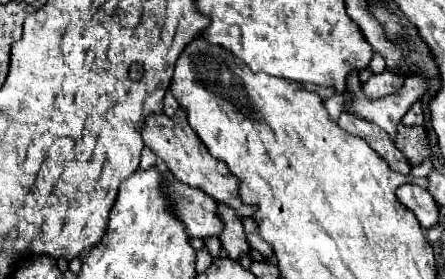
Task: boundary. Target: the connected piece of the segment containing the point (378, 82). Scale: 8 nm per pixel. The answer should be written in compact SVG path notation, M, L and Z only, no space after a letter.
M384 70L380 74L372 74L370 80L362 86L362 92L364 92L366 98L376 100L376 98L382 98L382 96L398 92L402 88L402 84L404 84L402 76L392 74L390 70Z

